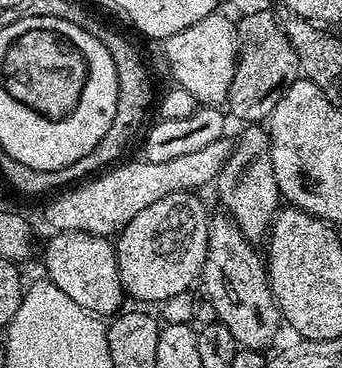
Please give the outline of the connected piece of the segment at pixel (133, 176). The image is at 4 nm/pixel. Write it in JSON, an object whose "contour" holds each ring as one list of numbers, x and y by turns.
{"contour":[[225,137,216,139,211,145,205,145,203,149,195,149,195,153,183,153,183,157,171,157,171,161,155,161,154,163,148,161,140,161,141,163,122,162,120,165,58,194,54,198,58,199,53,203,54,228,57,231,86,231,92,235,116,236,132,221,133,217,142,213,147,206,154,205,155,201,159,201,160,198,180,191,193,193,199,189,196,187,205,187,208,183,210,186,223,169,223,165,228,161,229,154,233,152,233,143,227,140,228,138]]}

